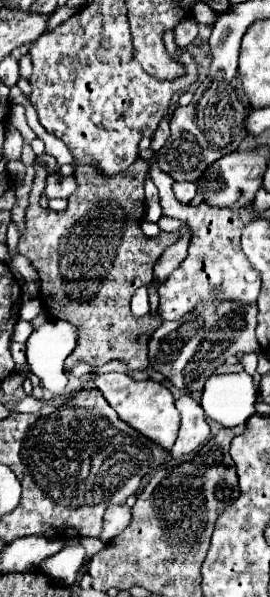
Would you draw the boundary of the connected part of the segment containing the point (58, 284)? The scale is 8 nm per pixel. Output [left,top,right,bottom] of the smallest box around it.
[18,160,187,370]

